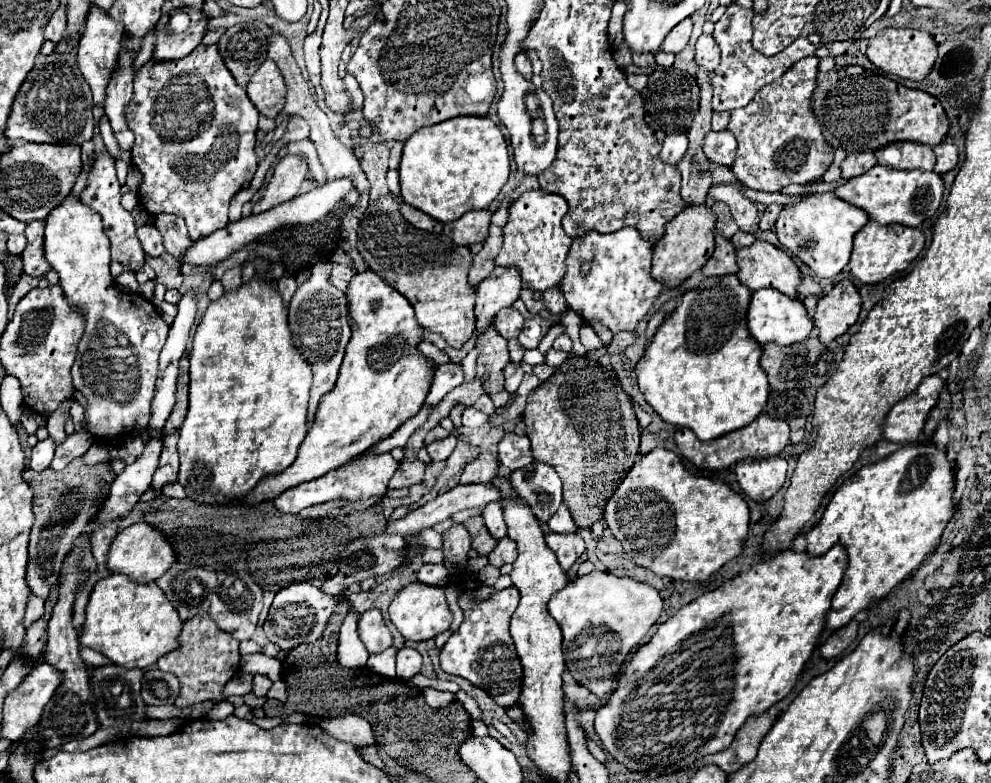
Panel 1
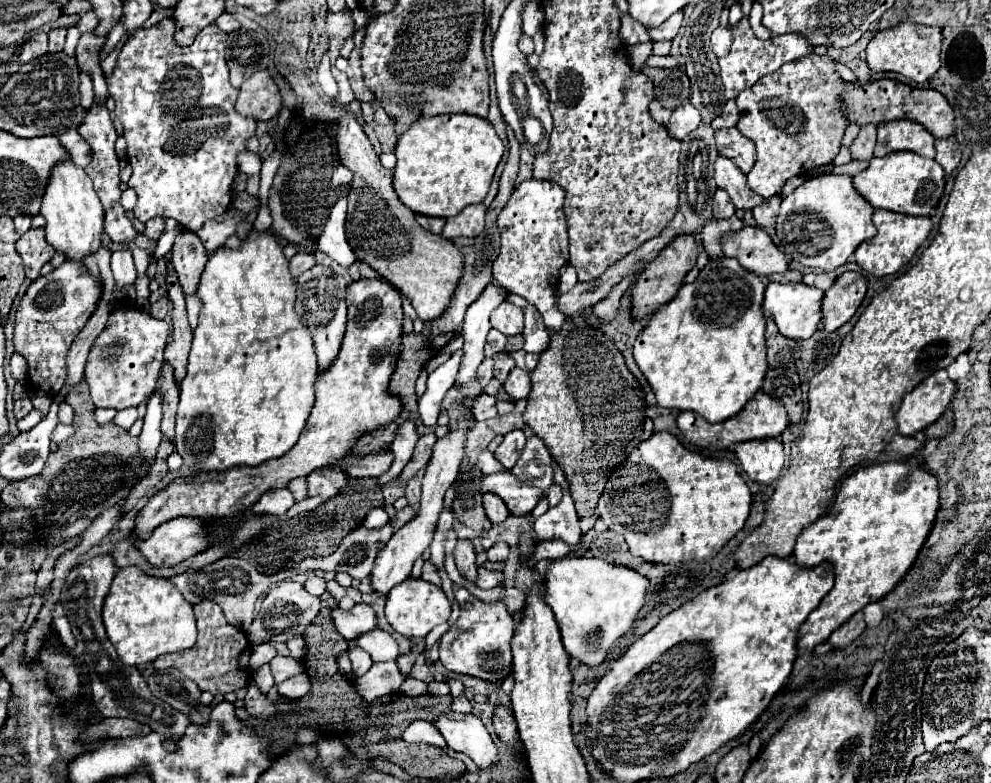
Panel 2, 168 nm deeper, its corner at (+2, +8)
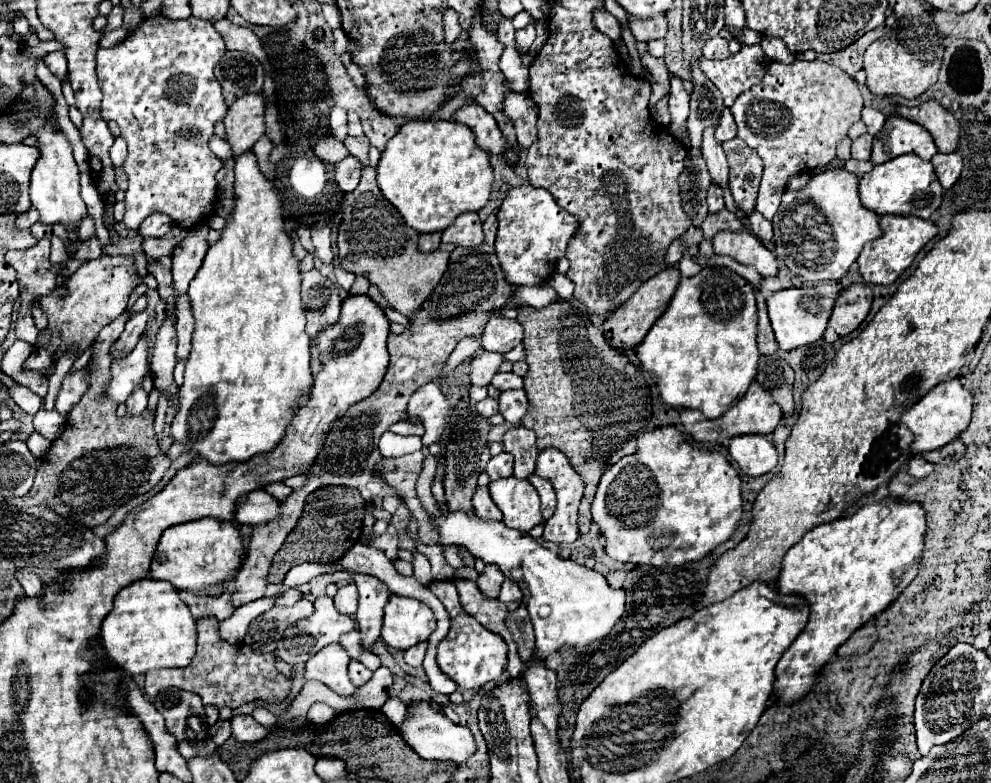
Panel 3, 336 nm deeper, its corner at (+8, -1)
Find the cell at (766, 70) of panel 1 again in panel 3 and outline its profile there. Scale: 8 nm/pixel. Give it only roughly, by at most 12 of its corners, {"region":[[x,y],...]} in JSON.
{"region":[[760,46],[726,60],[698,60],[730,108],[764,78]]}

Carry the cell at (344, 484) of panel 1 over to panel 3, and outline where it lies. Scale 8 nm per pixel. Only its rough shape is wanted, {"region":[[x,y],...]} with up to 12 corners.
{"region":[[264,490],[238,500],[234,520],[254,526],[276,520],[280,502]]}

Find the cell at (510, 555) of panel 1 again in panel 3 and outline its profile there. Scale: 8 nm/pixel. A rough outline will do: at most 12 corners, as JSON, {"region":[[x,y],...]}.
{"region":[[486,566],[476,580],[484,598],[498,598],[504,574]]}

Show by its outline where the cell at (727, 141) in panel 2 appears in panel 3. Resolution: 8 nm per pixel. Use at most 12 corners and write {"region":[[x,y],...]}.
{"region":[[740,138],[722,146],[728,184],[744,216],[756,206],[762,160]]}

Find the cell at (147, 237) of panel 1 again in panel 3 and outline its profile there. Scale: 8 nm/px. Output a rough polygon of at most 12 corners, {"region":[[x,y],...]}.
{"region":[[154,212],[140,224],[138,232],[158,238],[170,232],[172,220]]}

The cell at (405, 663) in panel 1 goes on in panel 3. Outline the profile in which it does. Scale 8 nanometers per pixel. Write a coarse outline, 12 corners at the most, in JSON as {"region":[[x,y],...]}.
{"region":[[398,696],[382,706],[382,712],[394,726],[404,720],[406,704]]}

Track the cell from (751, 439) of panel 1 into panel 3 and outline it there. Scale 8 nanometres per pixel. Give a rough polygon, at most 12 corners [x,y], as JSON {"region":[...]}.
{"region":[[756,382],[724,416],[682,410],[686,432],[702,444],[772,434],[780,406]]}

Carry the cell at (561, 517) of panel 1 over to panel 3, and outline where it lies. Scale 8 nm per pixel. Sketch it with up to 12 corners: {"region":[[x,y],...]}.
{"region":[[528,476],[538,490],[541,514],[548,520],[556,510],[554,486],[542,476]]}

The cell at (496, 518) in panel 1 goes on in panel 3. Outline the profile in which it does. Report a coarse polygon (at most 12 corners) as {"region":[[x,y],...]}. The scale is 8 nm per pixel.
{"region":[[488,486],[474,492],[476,516],[502,520],[500,508],[490,498]]}

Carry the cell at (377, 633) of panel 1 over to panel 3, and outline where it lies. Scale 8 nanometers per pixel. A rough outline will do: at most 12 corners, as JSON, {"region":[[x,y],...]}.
{"region":[[330,596],[312,616],[286,628],[278,658],[306,664],[324,646],[354,630]]}

